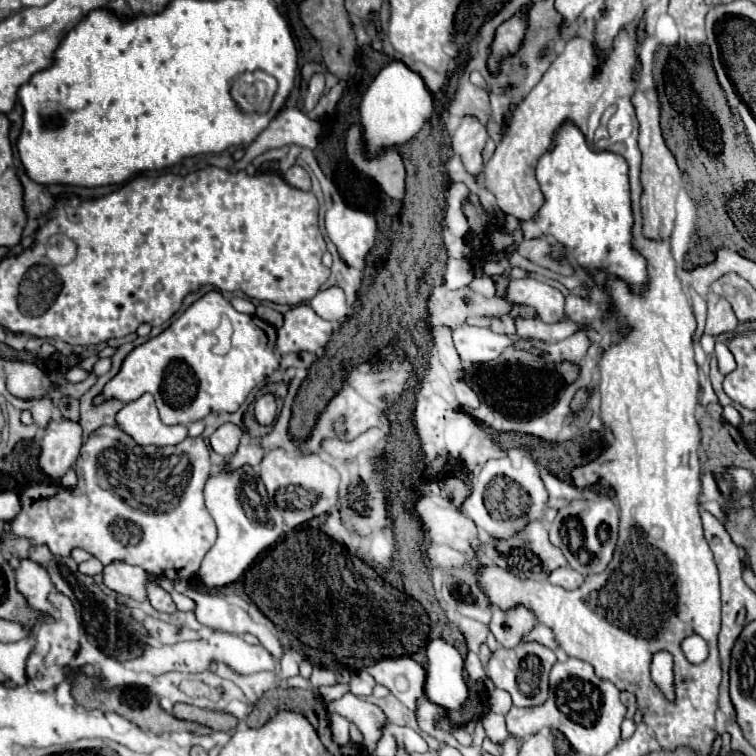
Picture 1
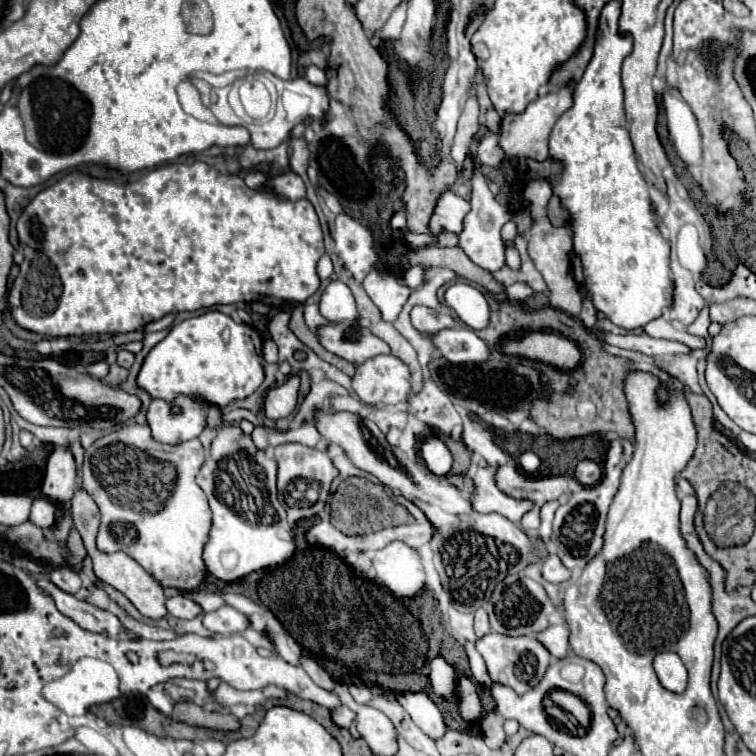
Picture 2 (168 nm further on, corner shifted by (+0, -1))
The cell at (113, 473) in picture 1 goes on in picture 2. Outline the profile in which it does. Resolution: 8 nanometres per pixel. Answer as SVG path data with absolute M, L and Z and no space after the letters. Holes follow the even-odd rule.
M147 424L123 426L85 450L83 486L101 510L101 526L97 534L97 548L103 552L125 552L137 560L147 574L161 586L171 586L181 592L195 590L205 578L205 564L201 558L203 546L209 538L211 510L205 492L195 484L195 474L205 460L205 450L197 438L179 442L175 446L153 440Z

